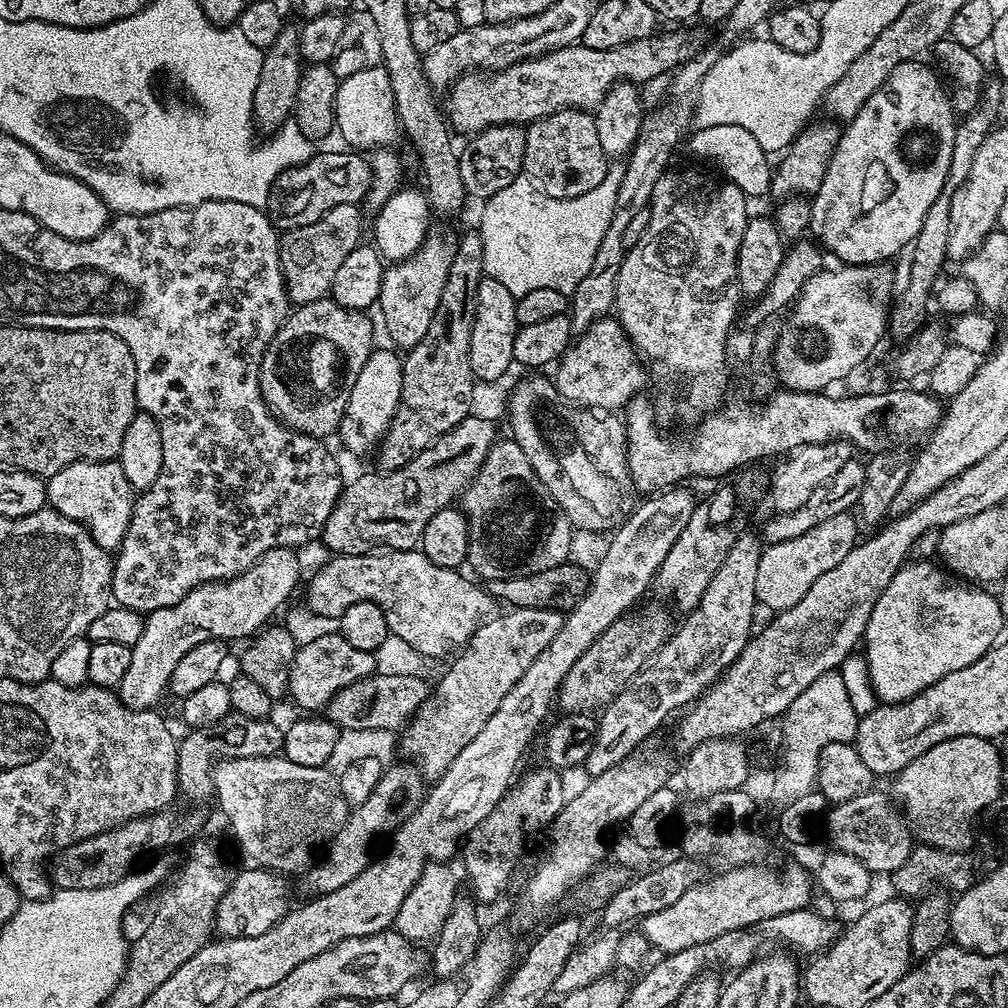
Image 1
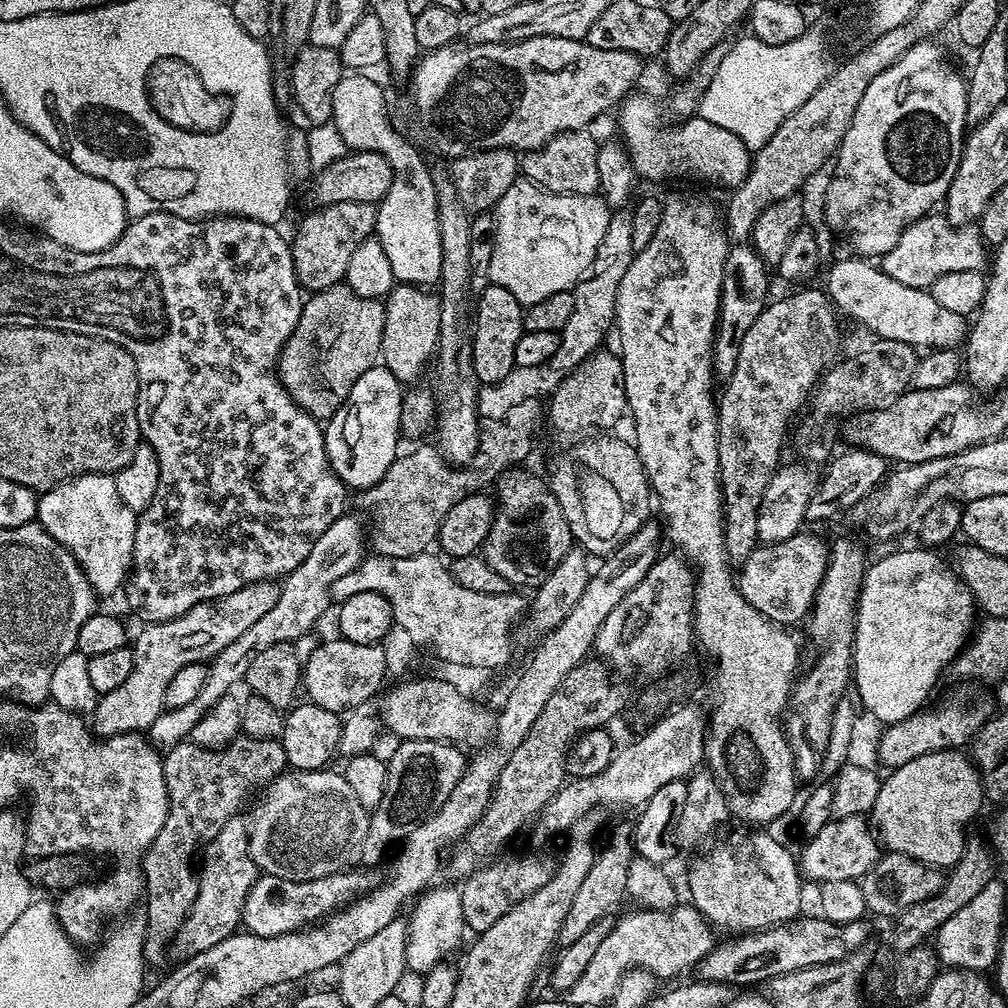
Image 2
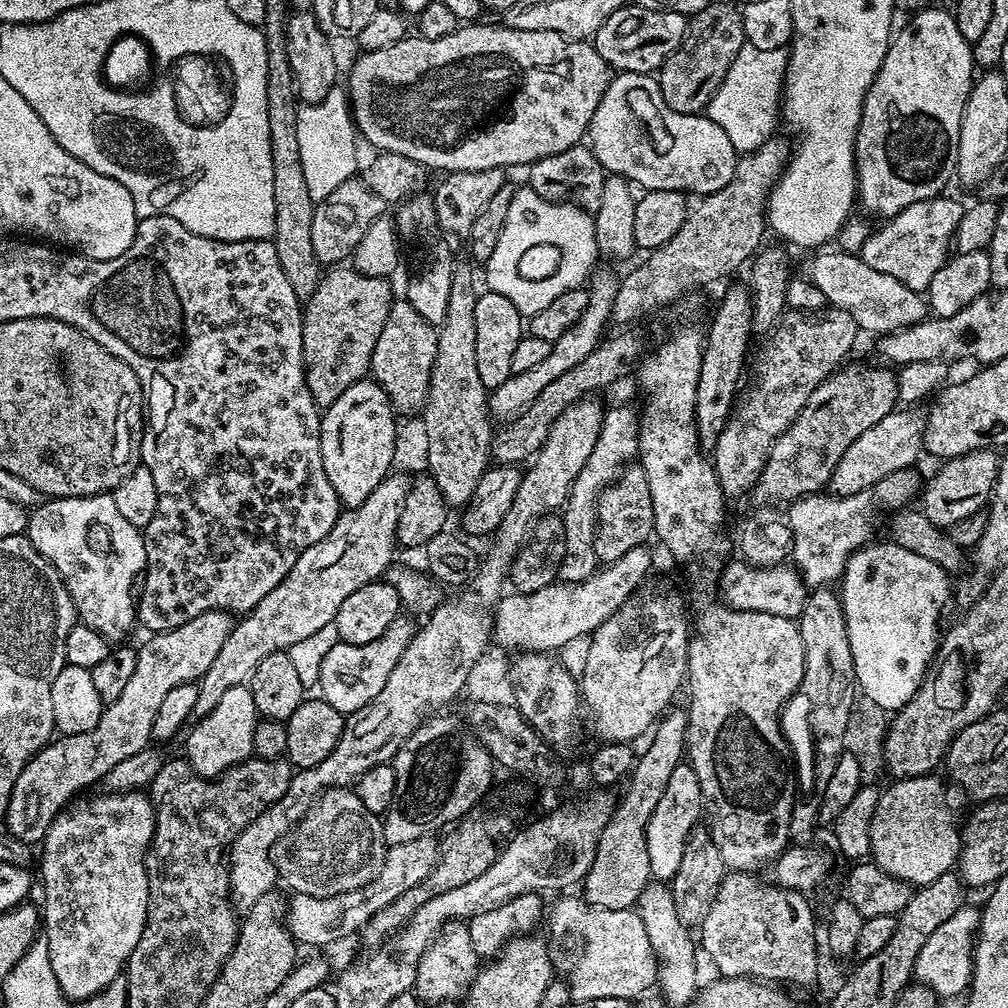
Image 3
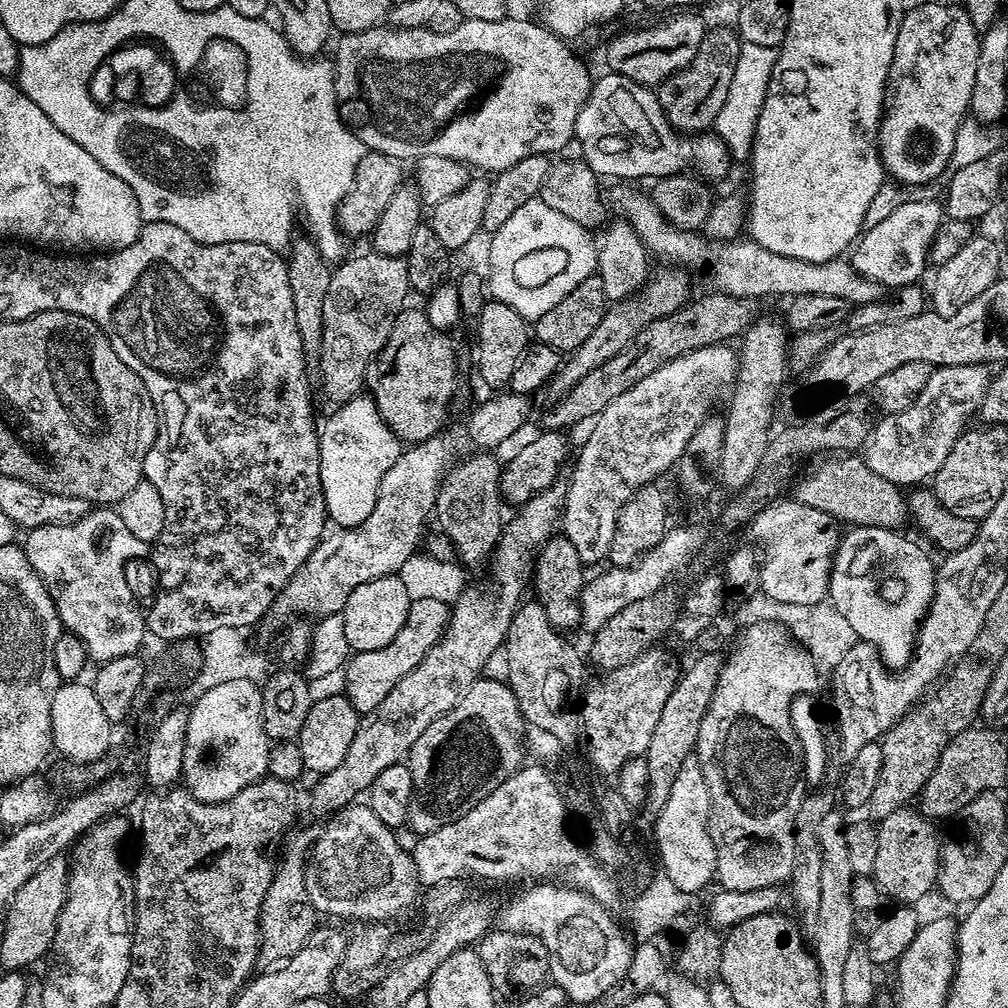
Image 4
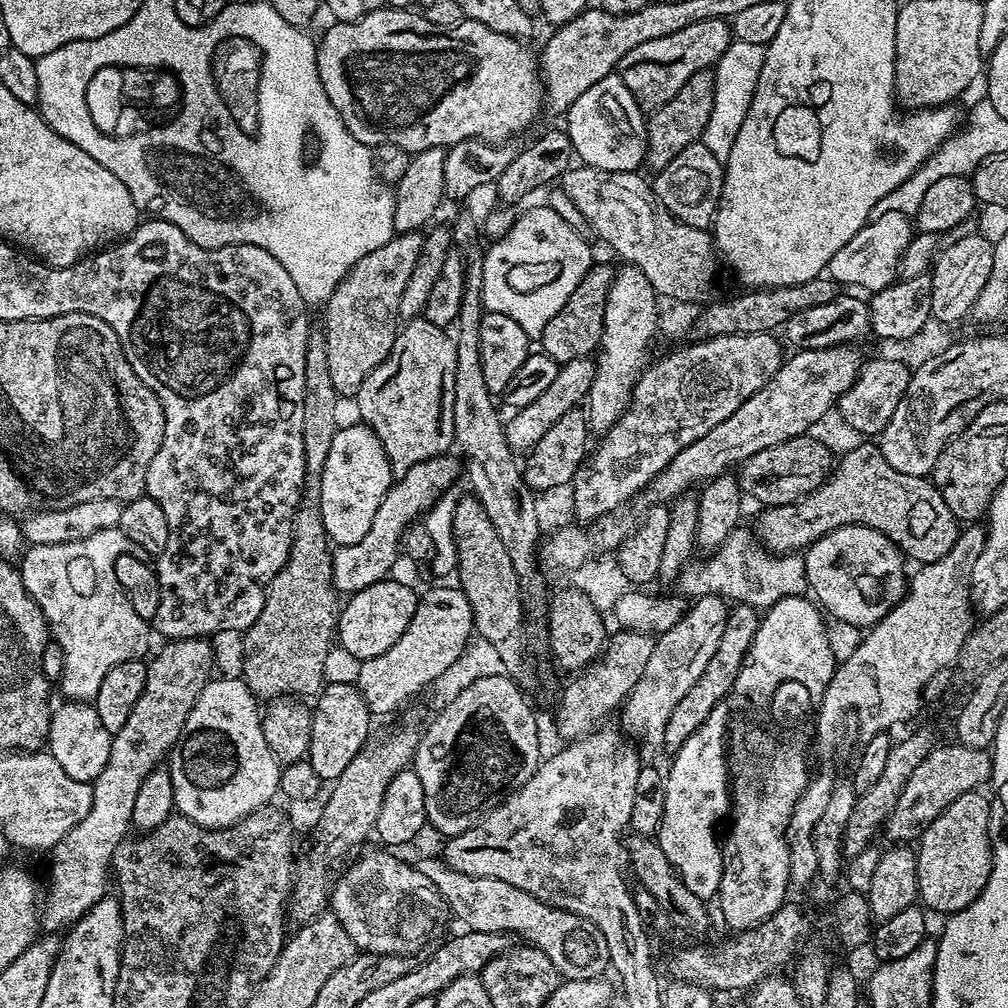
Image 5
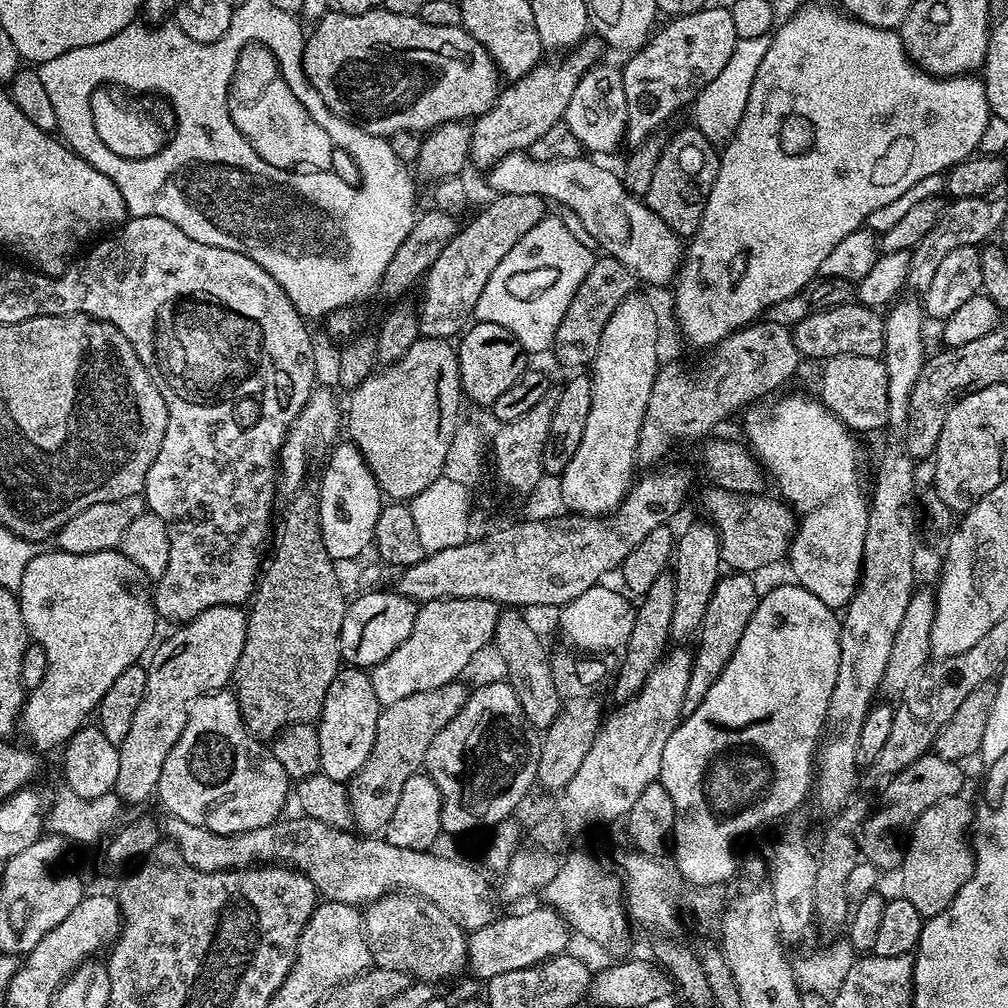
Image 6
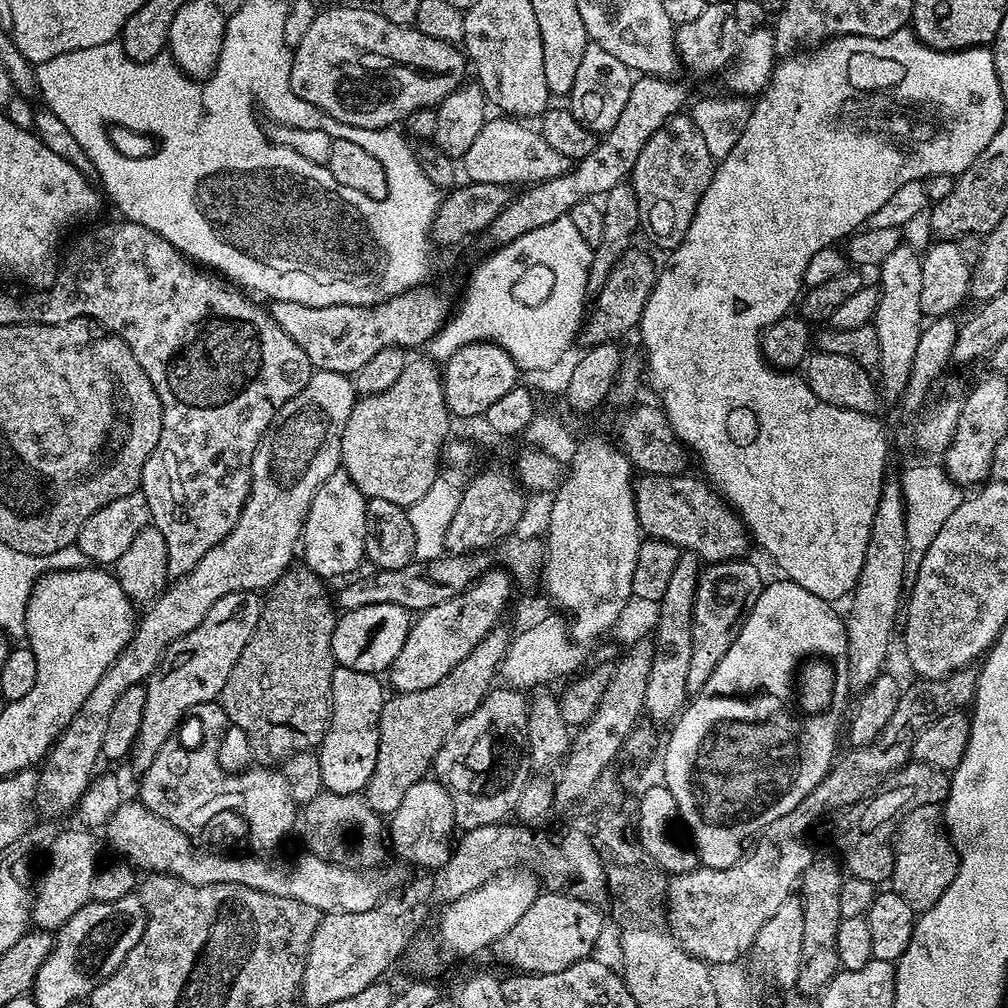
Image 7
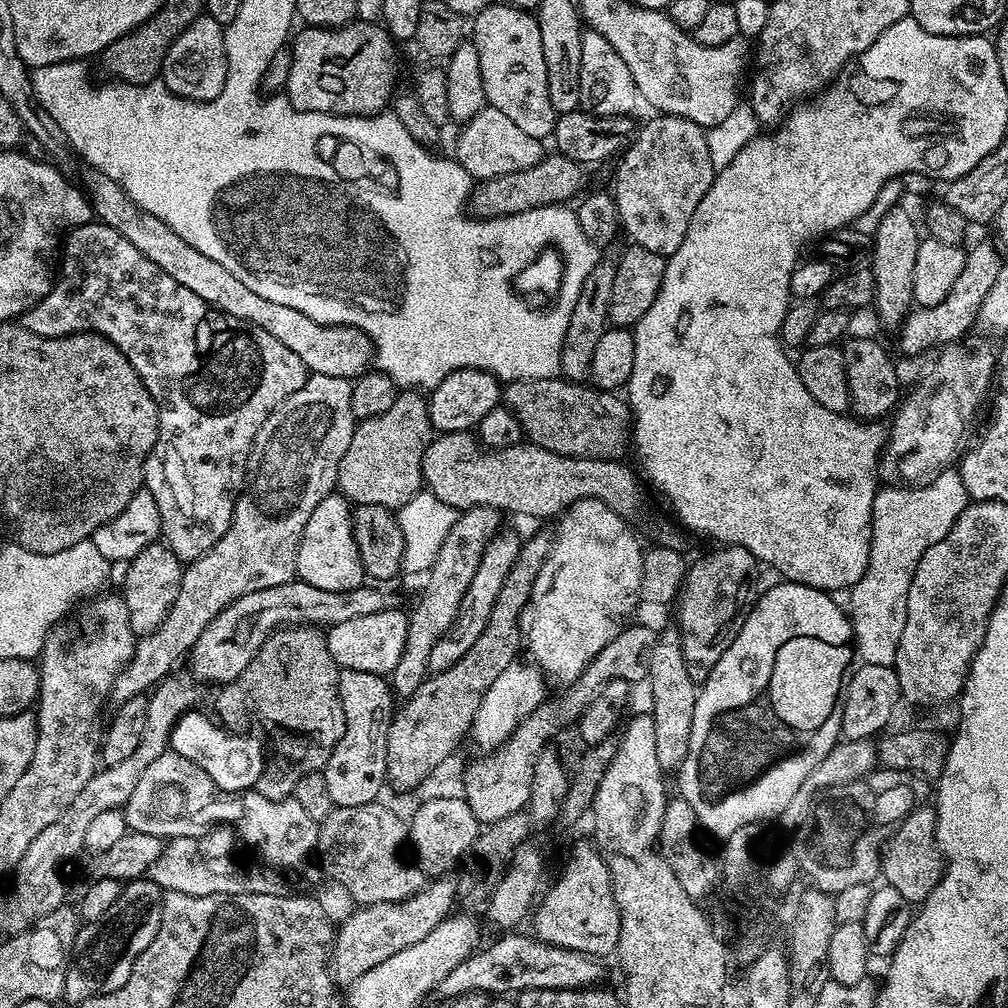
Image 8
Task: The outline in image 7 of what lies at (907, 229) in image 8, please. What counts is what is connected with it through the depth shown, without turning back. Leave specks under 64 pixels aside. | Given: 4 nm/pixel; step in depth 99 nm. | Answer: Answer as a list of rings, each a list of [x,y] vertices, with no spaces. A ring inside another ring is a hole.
[[[901,242],[886,258],[886,262],[878,265],[880,272],[880,281],[878,287],[880,297],[878,298],[878,310],[874,327],[877,330],[879,341],[879,353],[881,355],[880,365],[878,367],[878,384],[882,389],[882,396],[892,402],[899,401],[906,390],[906,384],[910,382],[910,372],[914,366],[914,354],[918,351],[918,338],[922,334],[926,317],[922,310],[922,266],[920,265],[922,256],[918,251],[908,245],[908,242]]]

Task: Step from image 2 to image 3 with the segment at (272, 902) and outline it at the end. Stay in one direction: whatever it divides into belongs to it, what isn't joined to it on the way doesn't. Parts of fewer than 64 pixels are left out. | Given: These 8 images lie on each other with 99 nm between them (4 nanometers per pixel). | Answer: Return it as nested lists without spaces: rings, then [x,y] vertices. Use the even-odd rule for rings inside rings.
[[[435,835],[423,836],[422,838],[414,838],[414,842],[391,845],[387,849],[385,862],[380,872],[368,885],[364,885],[360,889],[334,894],[333,897],[311,897],[310,894],[295,893],[291,897],[293,899],[292,905],[289,908],[287,905],[286,908],[286,923],[293,940],[300,946],[304,946],[304,944],[336,944],[339,940],[354,935],[355,932],[357,935],[366,926],[366,922],[370,922],[370,918],[374,914],[378,914],[378,910],[382,910],[382,906],[394,902],[394,898],[406,894],[406,890],[414,890],[414,886],[418,882],[422,882],[430,875],[438,859],[438,840],[436,839]]]

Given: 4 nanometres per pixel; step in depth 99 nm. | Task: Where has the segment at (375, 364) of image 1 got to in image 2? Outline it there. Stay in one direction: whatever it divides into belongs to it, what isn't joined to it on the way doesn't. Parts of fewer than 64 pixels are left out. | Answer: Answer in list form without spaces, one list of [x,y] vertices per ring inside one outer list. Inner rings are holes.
[[[377,366],[366,370],[366,374],[354,382],[344,405],[327,421],[324,428],[326,454],[345,489],[373,488],[396,461],[396,447],[402,441],[400,419],[403,401],[402,381],[394,378],[388,368]]]

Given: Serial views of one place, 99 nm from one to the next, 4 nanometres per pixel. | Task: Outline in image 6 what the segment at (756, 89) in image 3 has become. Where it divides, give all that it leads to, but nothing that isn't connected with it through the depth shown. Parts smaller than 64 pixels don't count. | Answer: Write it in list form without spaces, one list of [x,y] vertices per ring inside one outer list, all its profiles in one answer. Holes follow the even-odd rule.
[[[769,37],[746,38],[737,40],[734,54],[730,54],[726,66],[696,95],[690,111],[694,119],[694,127],[717,146],[731,140],[738,130],[738,122],[742,122],[742,114],[746,114],[746,101],[750,99],[750,86],[754,86],[754,77],[758,75],[758,65],[768,49]]]

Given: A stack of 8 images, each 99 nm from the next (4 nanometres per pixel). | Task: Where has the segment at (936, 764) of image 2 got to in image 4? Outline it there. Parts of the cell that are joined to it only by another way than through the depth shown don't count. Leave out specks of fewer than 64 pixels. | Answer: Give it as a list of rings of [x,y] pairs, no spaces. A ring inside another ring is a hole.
[[[912,806],[900,807],[892,814],[886,814],[876,824],[878,851],[876,851],[874,870],[871,877],[876,887],[892,902],[912,906],[928,891],[936,888],[936,875],[940,869],[941,837],[932,833],[933,825]]]

